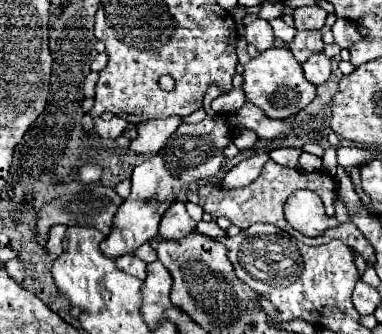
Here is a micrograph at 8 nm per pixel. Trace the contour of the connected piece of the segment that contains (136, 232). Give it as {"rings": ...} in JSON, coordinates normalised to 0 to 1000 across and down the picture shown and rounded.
{"rings":[[[542,344],[521,368],[479,368],[437,416],[432,440],[364,488],[343,524],[343,584],[312,620],[296,656],[296,692],[264,728],[264,751],[280,769],[312,769],[348,757],[380,722],[411,710],[421,650],[458,602],[490,602],[490,572],[500,548],[558,536],[589,482],[584,446],[610,422],[610,386],[599,380],[589,344]]]}

